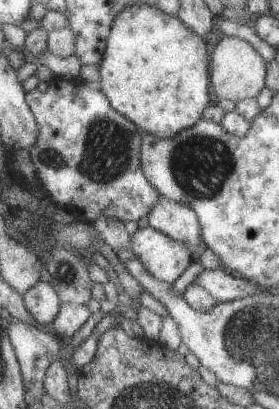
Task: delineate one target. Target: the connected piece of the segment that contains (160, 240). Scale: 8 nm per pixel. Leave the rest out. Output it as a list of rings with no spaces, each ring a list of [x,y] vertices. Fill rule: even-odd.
[[[151,225],[133,233],[132,245],[137,256],[157,278],[173,285],[194,260],[192,250],[184,242]]]

